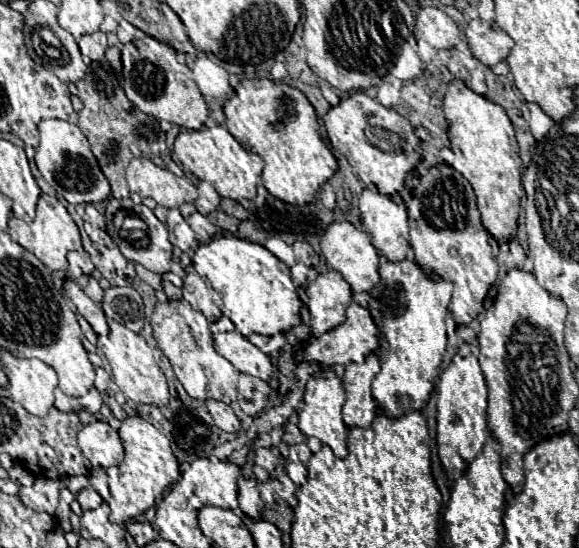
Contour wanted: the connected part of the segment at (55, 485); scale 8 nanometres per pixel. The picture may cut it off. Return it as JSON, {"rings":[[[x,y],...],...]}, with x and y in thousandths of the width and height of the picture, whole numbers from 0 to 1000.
{"rings":[[[67,870],[54,889],[33,892],[33,911],[60,932],[81,932],[85,940],[92,940],[98,929],[98,918],[102,918],[105,889],[109,889],[105,878]]]}

